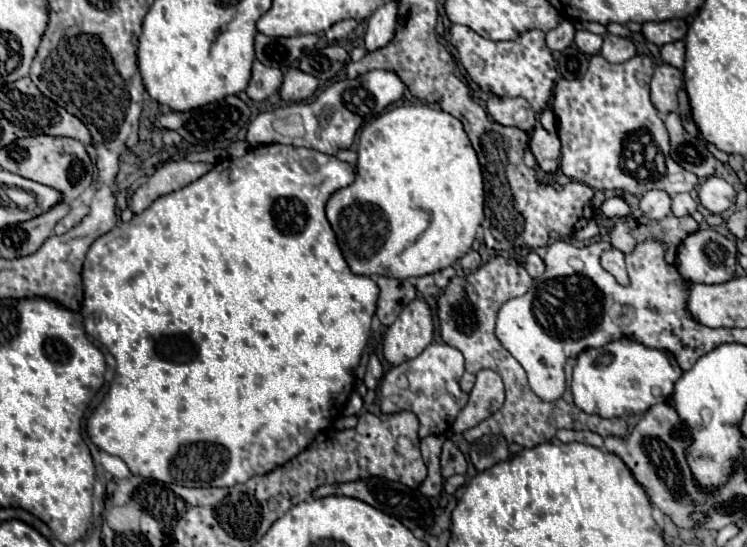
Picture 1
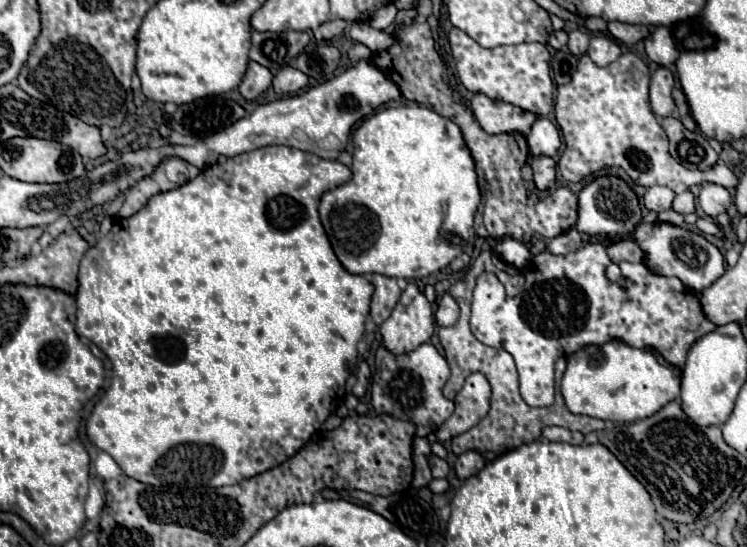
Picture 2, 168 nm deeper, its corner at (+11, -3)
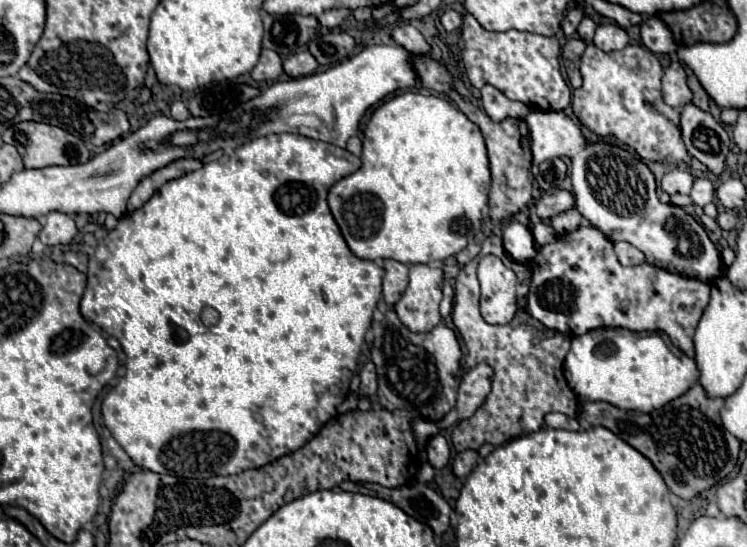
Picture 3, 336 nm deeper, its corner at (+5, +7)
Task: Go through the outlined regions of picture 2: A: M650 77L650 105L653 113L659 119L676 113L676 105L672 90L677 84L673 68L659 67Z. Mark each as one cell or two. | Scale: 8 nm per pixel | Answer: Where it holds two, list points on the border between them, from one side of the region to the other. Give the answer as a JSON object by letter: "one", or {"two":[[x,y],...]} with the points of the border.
{"A":"one"}

